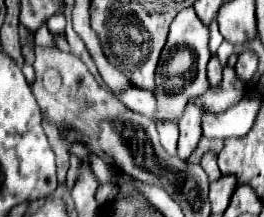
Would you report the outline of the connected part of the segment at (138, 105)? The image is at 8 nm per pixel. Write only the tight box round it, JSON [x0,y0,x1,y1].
[116,88,156,118]

